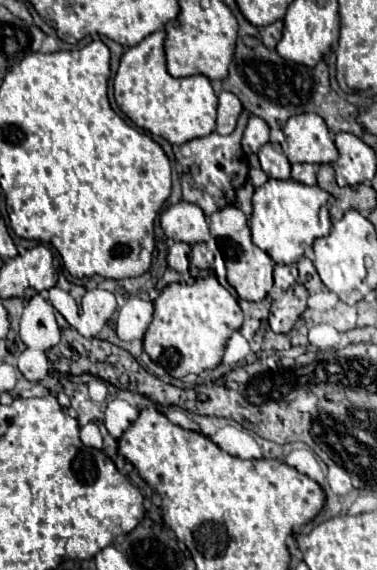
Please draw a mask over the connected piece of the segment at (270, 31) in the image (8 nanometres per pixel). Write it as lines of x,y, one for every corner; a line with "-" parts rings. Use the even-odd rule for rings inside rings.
278,20
278,22
274,22
274,24
270,24
270,26
266,26
260,29
260,40
262,43
269,49
275,49
278,43
278,40
282,38
282,28
284,28
284,24
282,24
282,20

